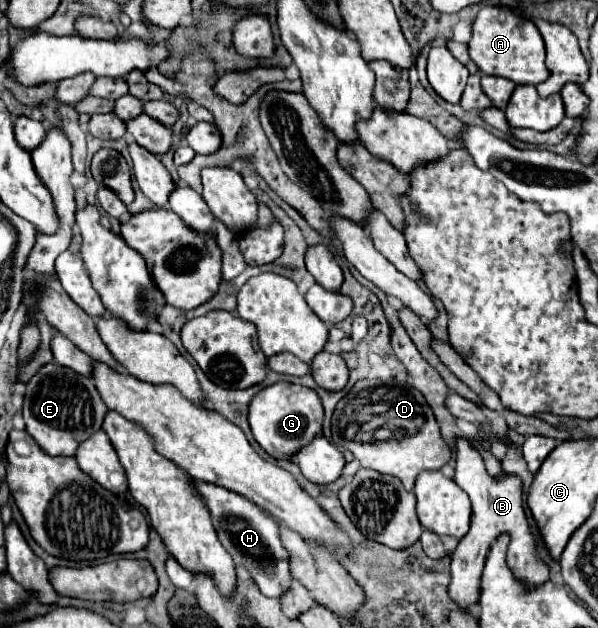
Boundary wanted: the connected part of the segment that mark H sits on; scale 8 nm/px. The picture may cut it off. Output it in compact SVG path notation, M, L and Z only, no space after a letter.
M195 483L195 487L207 501L219 541L231 553L235 565L243 565L245 569L249 569L249 575L255 579L265 597L281 597L283 591L289 587L289 553L281 545L277 521L271 515L263 513L263 509L259 509L257 505L249 503L247 497L229 493L229 489L221 485Z

